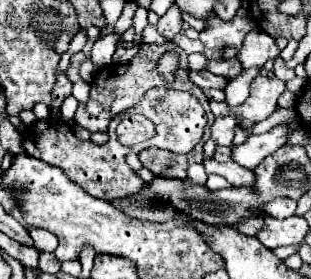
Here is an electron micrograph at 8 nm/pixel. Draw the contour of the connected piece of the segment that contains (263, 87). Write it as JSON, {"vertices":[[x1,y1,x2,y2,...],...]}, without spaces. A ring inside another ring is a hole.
{"vertices":[[258,75,251,82,251,96,231,108,227,102,215,102,211,100,211,112,221,118,221,116,233,116,235,120,249,120,249,122,259,122,259,120,265,120,269,118,269,114,273,114,278,106,278,99,286,89,286,85,283,81,277,77,268,78,262,75]]}

